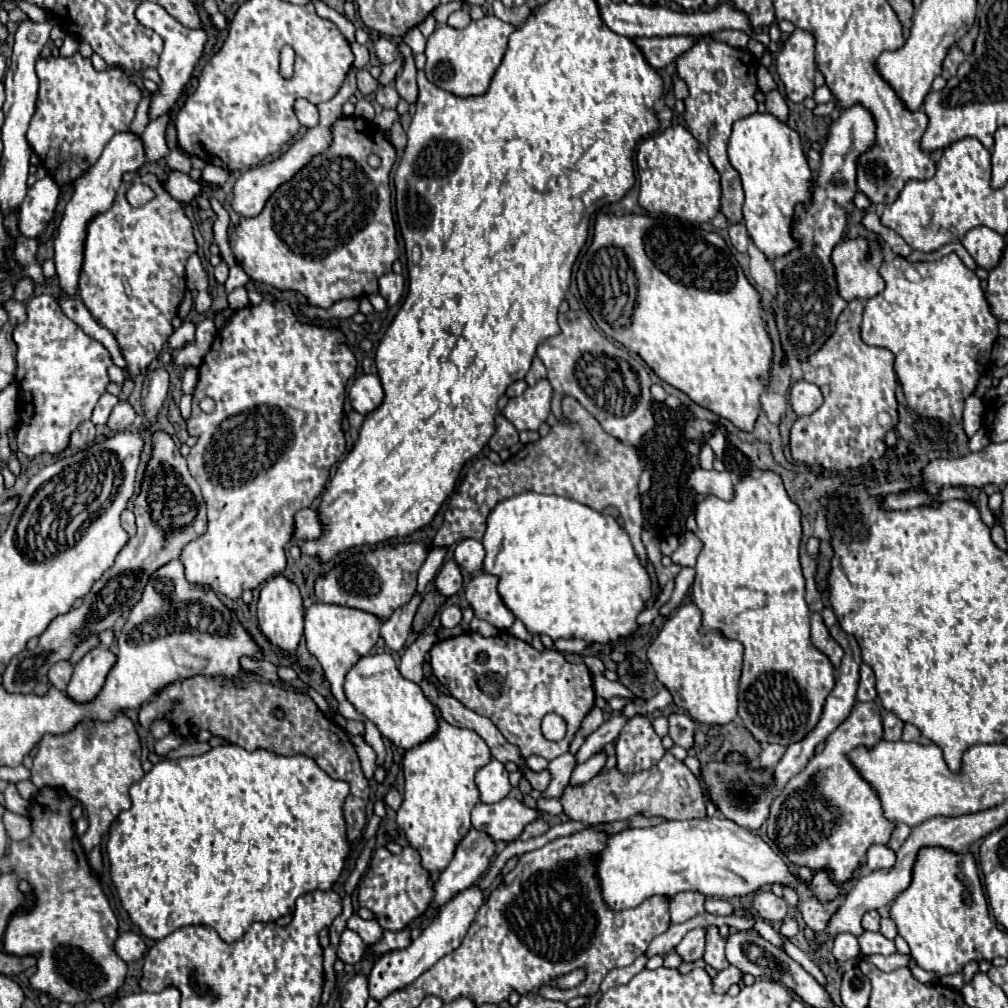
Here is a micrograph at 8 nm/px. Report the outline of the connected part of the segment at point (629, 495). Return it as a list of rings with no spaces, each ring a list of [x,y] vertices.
[[[573,398],[563,400],[563,416],[567,416],[567,422],[553,424],[545,438],[525,444],[503,464],[493,464],[485,456],[475,458],[469,464],[455,496],[451,496],[447,502],[445,520],[433,540],[433,546],[451,546],[463,538],[481,540],[485,534],[487,514],[495,508],[495,502],[509,498],[515,492],[533,490],[541,494],[571,498],[597,512],[607,506],[615,506],[625,522],[625,530],[633,542],[639,562],[647,568],[649,558],[641,542],[643,514],[637,490],[639,474],[643,468],[639,464],[637,452],[611,438],[599,426],[599,422],[595,422],[595,418],[591,418],[591,414],[587,414],[587,410],[583,410],[583,406],[579,406],[579,402],[575,402]]]

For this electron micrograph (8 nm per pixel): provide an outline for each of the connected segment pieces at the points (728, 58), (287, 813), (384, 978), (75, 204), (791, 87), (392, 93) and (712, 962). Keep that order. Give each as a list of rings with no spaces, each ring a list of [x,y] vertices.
[[[711,36],[697,40],[697,44],[677,60],[679,78],[689,86],[689,96],[685,98],[683,118],[691,134],[707,148],[711,164],[721,174],[721,212],[731,224],[741,222],[743,214],[743,188],[737,170],[729,164],[727,142],[731,136],[731,126],[735,120],[757,112],[755,92],[757,92],[757,58],[741,48],[731,48],[725,42],[717,42]]]
[[[227,744],[217,746],[201,756],[185,756],[177,760],[161,760],[157,762],[139,782],[135,782],[129,790],[131,808],[119,812],[119,816],[109,826],[107,840],[107,856],[111,862],[111,880],[121,898],[121,906],[127,910],[131,922],[139,926],[141,934],[151,940],[163,940],[171,932],[183,926],[211,926],[219,932],[225,942],[235,942],[243,938],[253,922],[275,922],[285,914],[293,914],[295,900],[313,890],[329,890],[343,870],[345,856],[349,854],[349,842],[345,836],[345,820],[343,820],[343,802],[349,794],[347,782],[333,780],[327,776],[311,758],[307,756],[277,756],[267,750],[247,752],[241,746]]]
[[[471,886],[471,890],[463,890],[463,894],[457,894],[447,906],[443,906],[443,910],[439,910],[439,914],[421,930],[421,936],[407,950],[393,950],[391,954],[383,954],[383,958],[379,958],[373,964],[373,970],[369,974],[369,996],[381,1002],[389,994],[415,982],[439,958],[451,954],[461,944],[481,904],[483,904],[483,892],[477,886]]]
[[[131,132],[115,134],[115,138],[111,138],[109,144],[105,146],[101,158],[73,182],[75,192],[65,206],[63,220],[61,220],[61,226],[55,236],[55,256],[53,256],[59,286],[65,296],[75,298],[79,294],[79,274],[81,274],[81,266],[83,266],[83,250],[85,250],[89,222],[97,214],[103,214],[113,206],[115,194],[123,182],[123,174],[131,172],[131,170],[139,170],[143,164],[145,164],[145,152],[143,152],[141,138],[137,138]]]
[[[797,28],[777,56],[777,72],[785,84],[791,102],[803,102],[813,96],[815,74],[815,38],[811,32]]]
[[[387,84],[387,86],[379,86],[375,92],[375,100],[383,106],[383,108],[395,108],[399,102],[399,94],[395,90],[395,86]]]
[[[709,926],[703,960],[715,970],[723,970],[723,968],[729,966],[729,962],[725,958],[725,944],[727,944],[727,936],[721,936],[717,926]]]

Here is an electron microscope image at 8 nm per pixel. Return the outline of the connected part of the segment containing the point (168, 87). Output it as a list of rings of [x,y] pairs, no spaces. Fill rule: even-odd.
[[[153,2],[139,4],[137,20],[143,26],[155,30],[163,38],[163,42],[165,42],[165,48],[163,48],[163,54],[161,54],[161,60],[159,60],[159,66],[157,66],[157,72],[161,76],[161,84],[159,84],[157,92],[151,96],[151,106],[149,106],[149,120],[155,120],[155,118],[163,116],[165,112],[169,112],[175,106],[177,98],[181,96],[185,84],[191,78],[191,72],[193,72],[197,60],[203,54],[203,46],[207,42],[207,34],[205,34],[205,28],[199,28],[199,30],[185,28],[183,24],[175,22],[175,18],[171,18],[161,6],[155,6]]]

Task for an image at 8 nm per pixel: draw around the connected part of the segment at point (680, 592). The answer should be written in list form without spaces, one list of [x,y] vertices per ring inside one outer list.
[[[683,568],[683,570],[677,574],[673,596],[671,596],[671,600],[669,600],[667,604],[663,604],[663,606],[659,608],[659,616],[663,616],[663,618],[669,616],[669,614],[681,604],[681,600],[685,598],[685,594],[687,594],[691,582],[693,582],[693,576],[695,576],[695,570],[693,570],[693,568]]]

